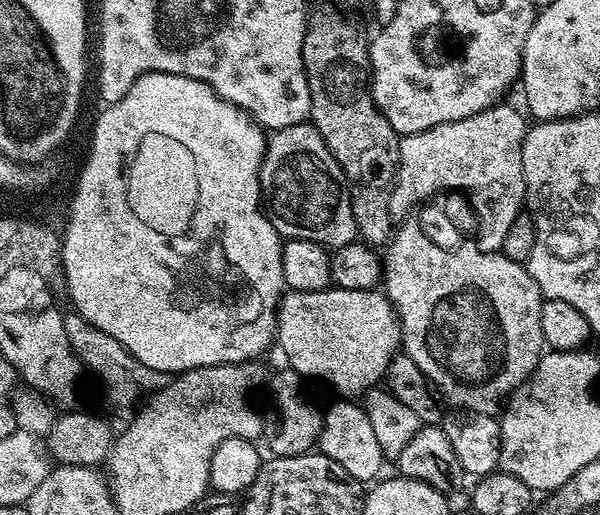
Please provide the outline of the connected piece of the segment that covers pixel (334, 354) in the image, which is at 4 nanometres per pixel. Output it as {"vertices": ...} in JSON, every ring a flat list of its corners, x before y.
{"vertices":[[339,289,286,292,277,311,276,344,285,352,288,368,302,378,318,377,341,393,364,394,384,378,401,344,401,320,384,292]]}

